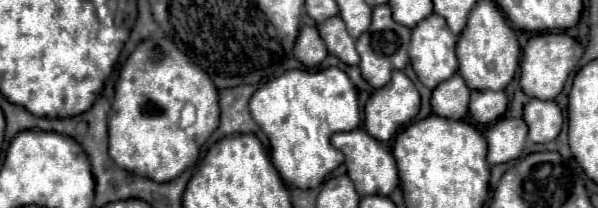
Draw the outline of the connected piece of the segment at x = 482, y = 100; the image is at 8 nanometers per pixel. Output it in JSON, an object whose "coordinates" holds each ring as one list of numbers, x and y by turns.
{"coordinates":[[473,90,471,92,471,104,469,104,469,114,481,122,481,124,491,124,497,122,507,110,507,96,505,92,493,92,493,90]]}

